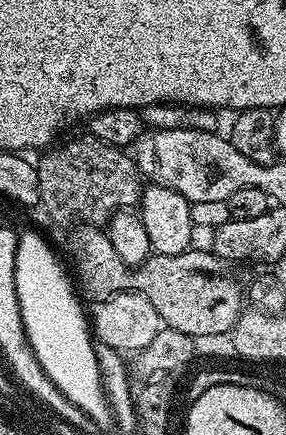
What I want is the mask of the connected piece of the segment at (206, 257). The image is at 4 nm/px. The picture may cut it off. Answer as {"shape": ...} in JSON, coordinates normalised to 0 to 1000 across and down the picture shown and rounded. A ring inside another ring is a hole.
{"shape":[[[269,517],[252,531],[255,543],[241,549],[241,586],[255,593],[248,623],[280,667],[297,667],[325,692],[374,687],[423,669],[483,669],[542,701],[542,720],[556,720],[580,754],[671,775],[780,766],[829,743],[850,713],[850,660],[801,634],[790,598],[745,584],[741,575],[664,572],[622,586],[535,582],[483,614],[462,616],[402,582],[402,563],[388,563],[378,538],[343,520]]]}

